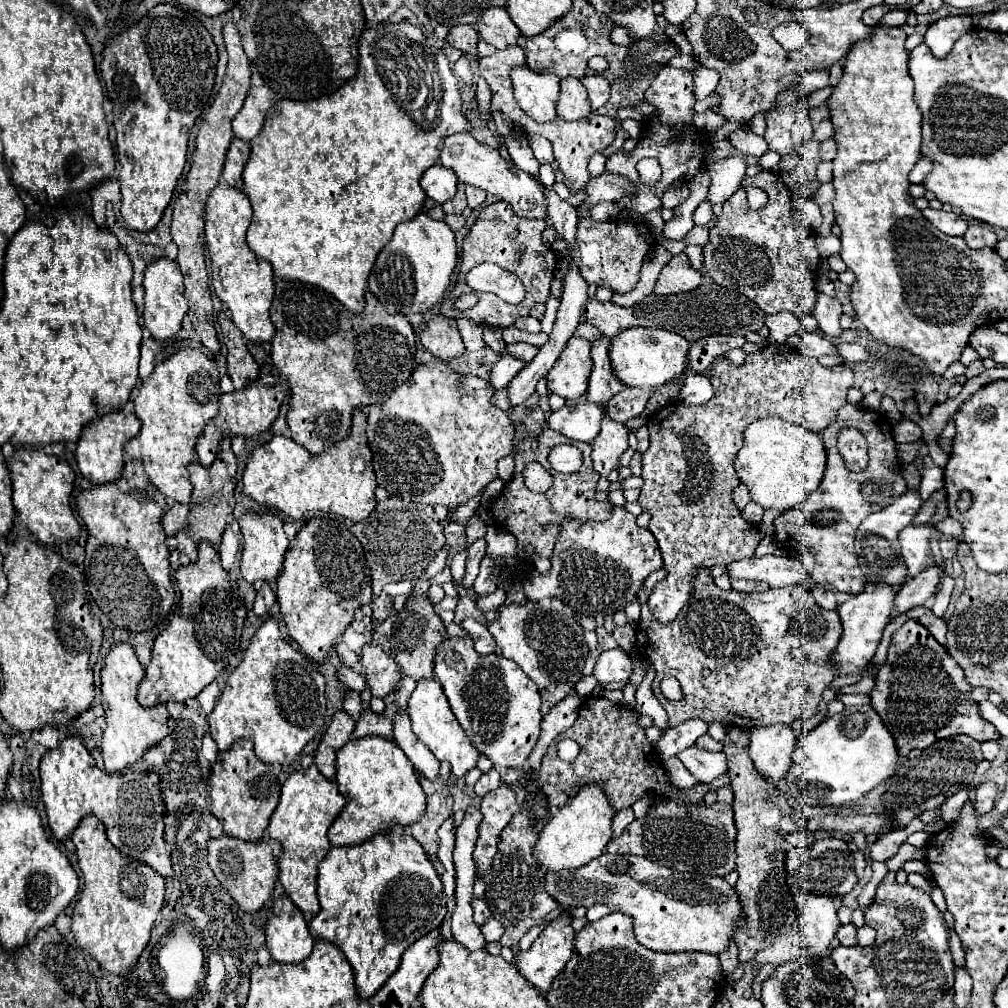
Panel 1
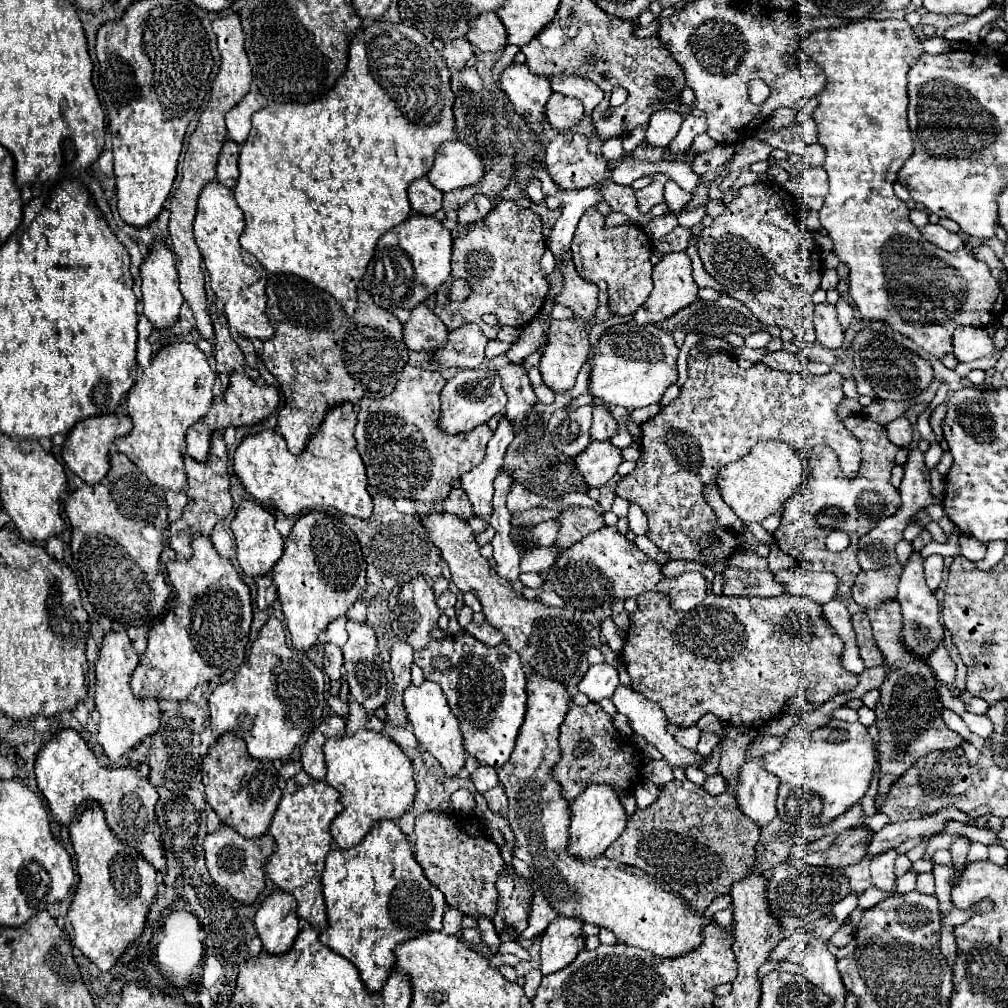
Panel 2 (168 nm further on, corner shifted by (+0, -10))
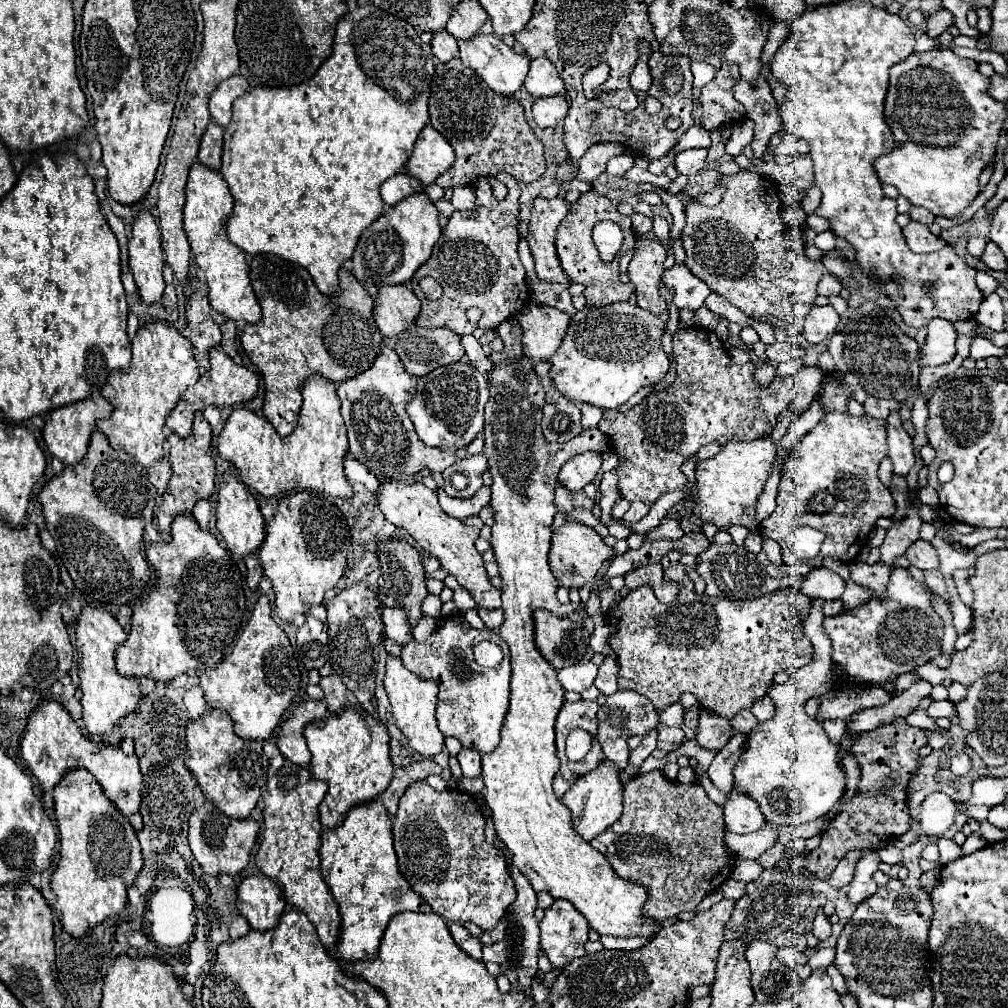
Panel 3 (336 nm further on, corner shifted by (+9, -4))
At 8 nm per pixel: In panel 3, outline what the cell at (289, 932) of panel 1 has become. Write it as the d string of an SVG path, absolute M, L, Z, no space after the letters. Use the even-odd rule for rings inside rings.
M250 876L238 886L238 912L254 930L272 930L278 926L286 908L282 888L266 876Z

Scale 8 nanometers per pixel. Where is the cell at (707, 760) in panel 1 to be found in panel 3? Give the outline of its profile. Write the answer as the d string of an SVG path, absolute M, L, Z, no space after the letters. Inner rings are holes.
M616 690L614 694L606 696L606 704L600 706L600 710L598 710L598 742L600 742L606 758L618 766L624 764L626 738L634 736L634 734L646 736L652 730L656 730L656 726L658 726L658 712L656 712L654 704L646 696L642 696L634 690Z

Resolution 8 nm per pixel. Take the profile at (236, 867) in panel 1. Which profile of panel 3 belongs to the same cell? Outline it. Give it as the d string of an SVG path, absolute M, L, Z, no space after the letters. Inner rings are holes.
M204 802L192 816L190 816L190 828L188 828L188 842L194 858L202 866L202 870L210 876L236 876L240 874L250 860L250 852L258 840L260 824L252 818L246 820L232 820L218 812L218 808L212 802Z

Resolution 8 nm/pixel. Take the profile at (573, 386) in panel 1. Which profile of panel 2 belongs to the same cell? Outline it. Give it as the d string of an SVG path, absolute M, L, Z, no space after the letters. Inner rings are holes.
M575 318L553 320L549 326L549 342L547 342L547 346L541 354L541 360L539 360L539 370L541 370L543 382L553 392L567 392L569 388L573 388L575 378L577 378L581 366L587 362L589 354L591 354L591 348L589 348L583 320L575 320Z

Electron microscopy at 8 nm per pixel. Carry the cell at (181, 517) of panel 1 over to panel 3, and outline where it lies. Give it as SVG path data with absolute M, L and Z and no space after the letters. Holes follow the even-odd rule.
M164 456L160 462L156 462L156 464L150 468L150 482L156 486L158 494L164 494L164 492L166 492L166 486L168 486L168 482L170 482L170 476L172 476L172 470L170 470L168 456Z

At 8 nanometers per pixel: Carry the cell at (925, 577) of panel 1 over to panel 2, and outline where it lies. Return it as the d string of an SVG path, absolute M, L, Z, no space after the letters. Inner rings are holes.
M931 554L929 558L925 558L925 580L931 590L939 588L941 574L943 574L943 556Z

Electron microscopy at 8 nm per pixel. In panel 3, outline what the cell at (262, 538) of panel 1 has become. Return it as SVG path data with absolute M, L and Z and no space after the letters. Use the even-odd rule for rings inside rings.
M222 474L220 476L220 488L218 488L218 508L216 508L216 526L224 538L226 548L236 554L236 556L248 556L262 546L264 536L266 536L266 520L260 514L256 498L248 492L248 488L238 482L236 476L232 474Z

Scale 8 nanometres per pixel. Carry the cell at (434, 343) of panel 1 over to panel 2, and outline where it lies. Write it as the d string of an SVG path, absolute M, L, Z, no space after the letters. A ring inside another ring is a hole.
M417 304L411 308L409 320L403 324L403 340L409 350L431 352L445 344L447 328L429 306Z

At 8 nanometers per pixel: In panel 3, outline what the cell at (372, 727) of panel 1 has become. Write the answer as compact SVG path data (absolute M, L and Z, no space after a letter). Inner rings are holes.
M330 674L330 676L322 678L320 686L324 688L326 704L328 704L328 710L332 714L338 714L340 710L344 710L344 708L350 706L350 700L346 696L346 686L342 684L342 680L340 680L338 674Z

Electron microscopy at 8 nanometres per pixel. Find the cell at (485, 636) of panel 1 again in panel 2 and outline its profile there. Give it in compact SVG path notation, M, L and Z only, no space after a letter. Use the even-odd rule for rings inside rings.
M471 622L465 630L467 630L471 636L475 636L477 640L485 642L485 644L501 644L501 642L505 642L505 640L503 640L503 634L501 634L497 628L493 628L491 624L487 624L487 622L483 622L483 624Z

